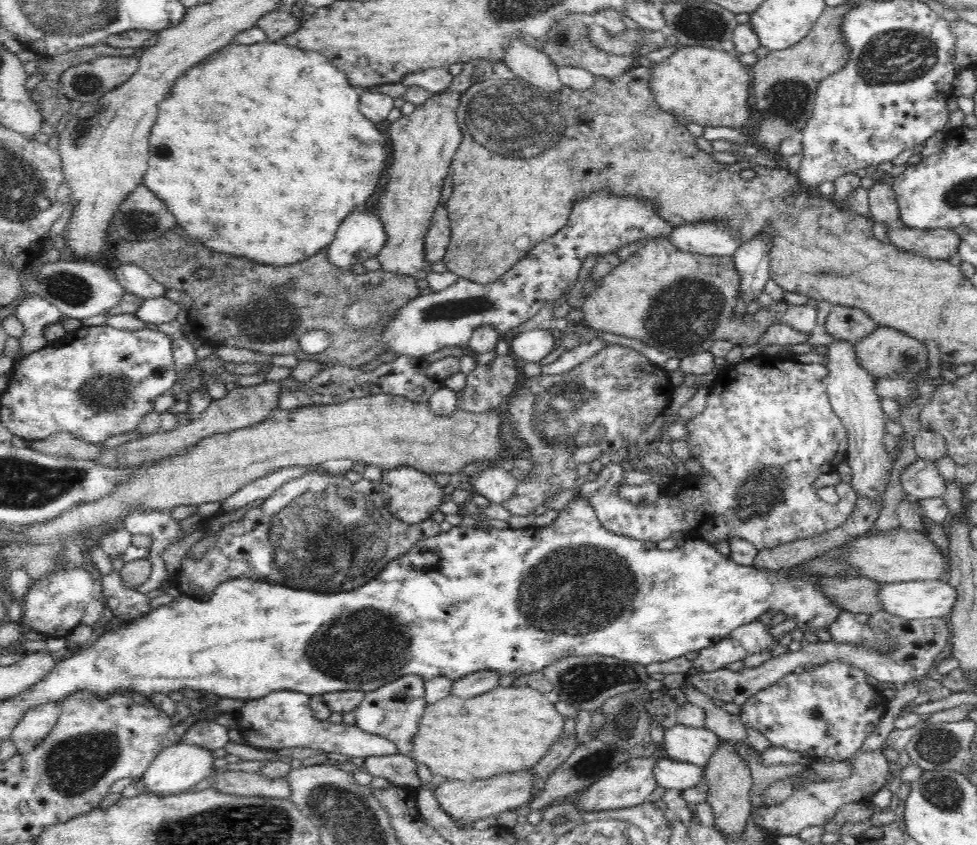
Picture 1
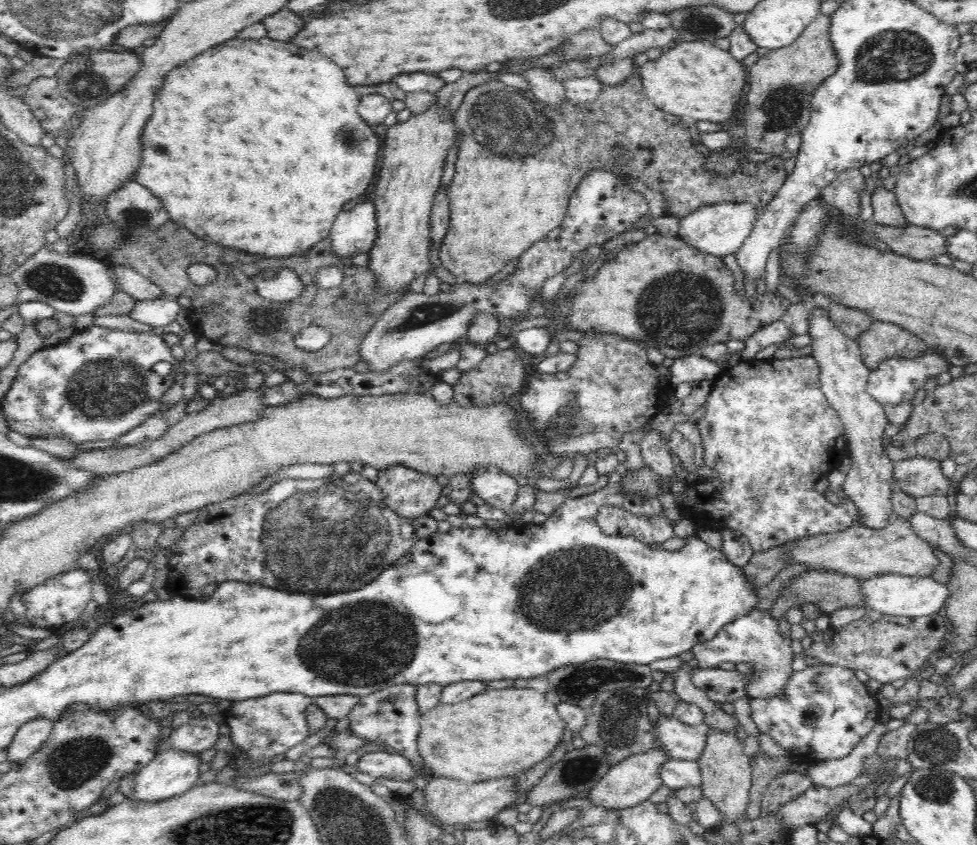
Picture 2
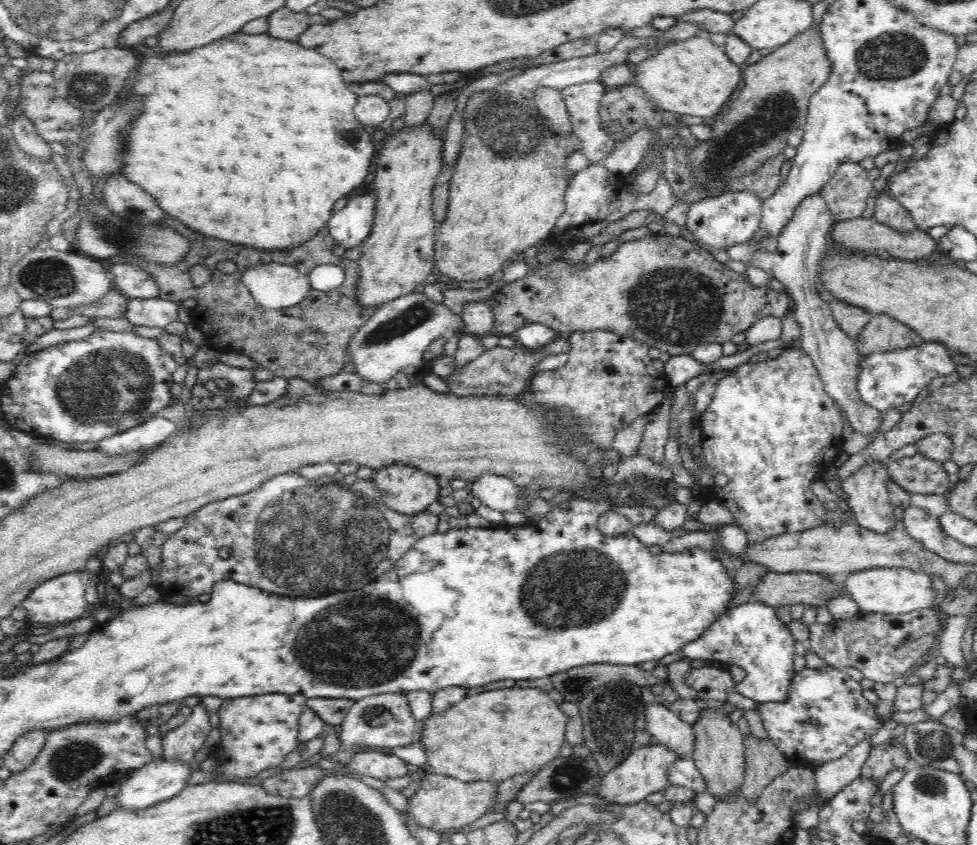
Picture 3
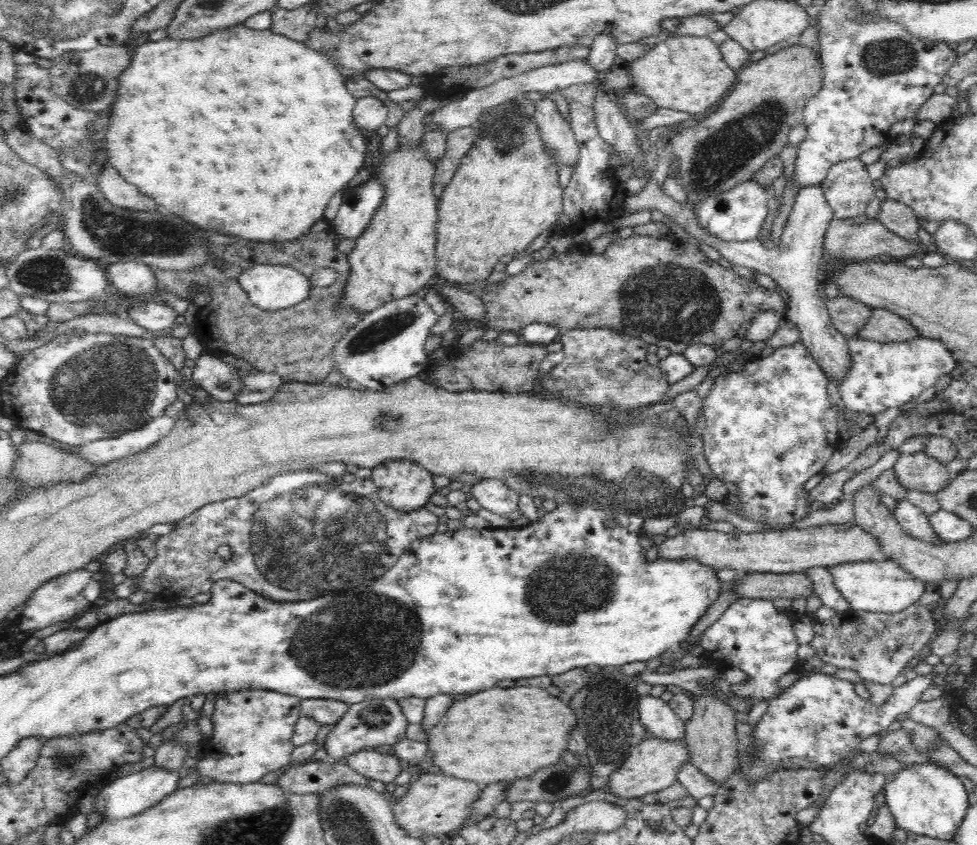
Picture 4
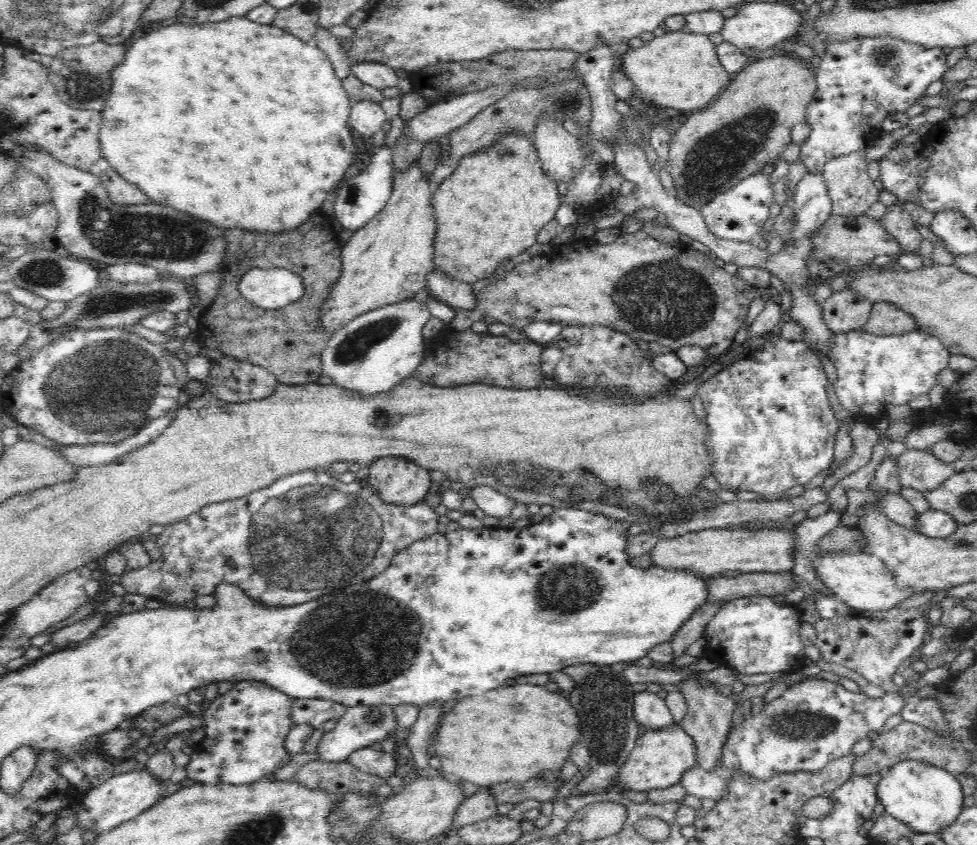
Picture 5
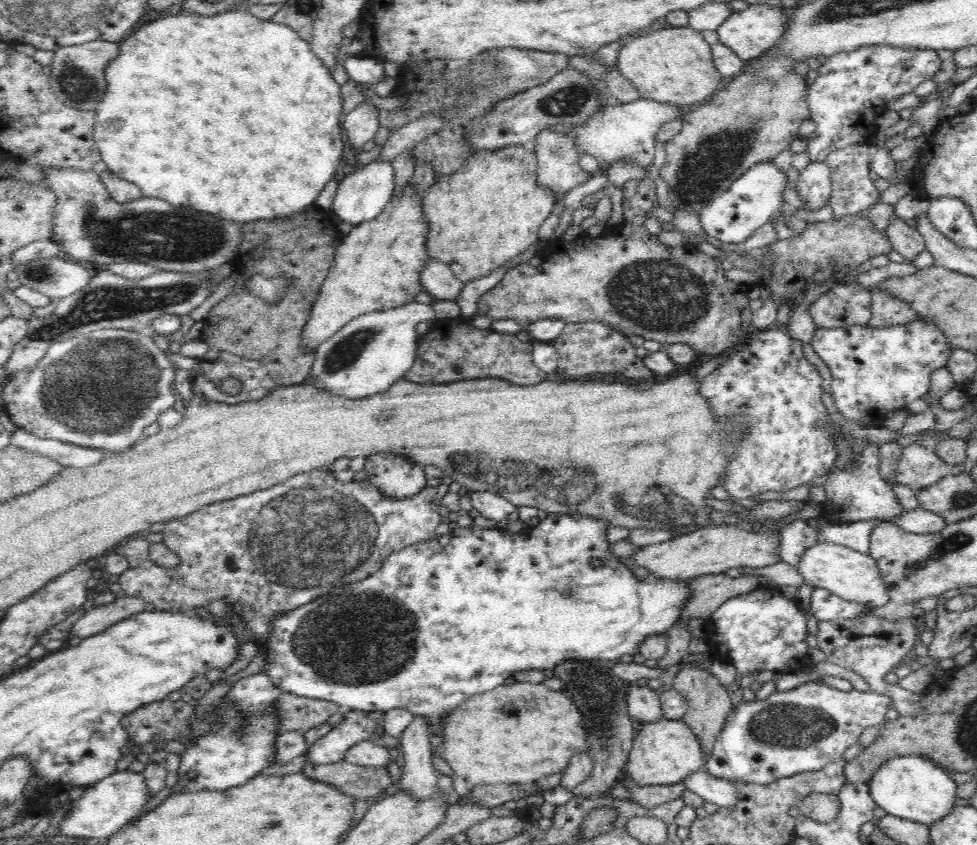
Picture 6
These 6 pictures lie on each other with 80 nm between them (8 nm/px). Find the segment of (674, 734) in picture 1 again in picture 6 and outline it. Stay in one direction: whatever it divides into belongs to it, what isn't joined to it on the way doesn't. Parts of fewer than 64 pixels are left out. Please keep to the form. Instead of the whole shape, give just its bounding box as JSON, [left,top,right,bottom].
[627,682,665,723]

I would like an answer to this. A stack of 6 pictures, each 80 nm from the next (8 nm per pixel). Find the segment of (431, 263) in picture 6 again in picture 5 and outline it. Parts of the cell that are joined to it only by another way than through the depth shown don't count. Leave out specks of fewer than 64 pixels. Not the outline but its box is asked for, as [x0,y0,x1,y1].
[426,268,476,310]

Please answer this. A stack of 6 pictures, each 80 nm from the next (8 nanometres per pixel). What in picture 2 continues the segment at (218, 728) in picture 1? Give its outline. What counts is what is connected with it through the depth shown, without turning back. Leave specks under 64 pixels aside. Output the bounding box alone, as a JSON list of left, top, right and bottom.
[166,716,220,753]

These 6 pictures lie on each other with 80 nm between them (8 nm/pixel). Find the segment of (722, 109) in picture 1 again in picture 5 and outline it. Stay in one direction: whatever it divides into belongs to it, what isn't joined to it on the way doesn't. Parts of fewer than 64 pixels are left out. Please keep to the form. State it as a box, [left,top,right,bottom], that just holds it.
[618,30,733,115]

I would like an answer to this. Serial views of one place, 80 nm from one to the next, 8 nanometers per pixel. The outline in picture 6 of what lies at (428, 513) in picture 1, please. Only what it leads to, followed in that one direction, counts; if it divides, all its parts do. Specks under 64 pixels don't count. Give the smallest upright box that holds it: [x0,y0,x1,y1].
[363,454,427,500]

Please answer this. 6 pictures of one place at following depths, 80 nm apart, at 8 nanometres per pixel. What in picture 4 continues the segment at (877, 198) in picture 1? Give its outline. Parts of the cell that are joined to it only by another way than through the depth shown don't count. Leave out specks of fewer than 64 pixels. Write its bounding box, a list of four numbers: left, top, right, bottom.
[876,199,919,242]

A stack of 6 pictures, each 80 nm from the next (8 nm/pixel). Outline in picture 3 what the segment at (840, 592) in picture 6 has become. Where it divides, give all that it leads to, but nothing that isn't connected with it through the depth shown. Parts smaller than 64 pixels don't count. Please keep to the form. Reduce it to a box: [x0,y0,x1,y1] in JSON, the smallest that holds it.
[844,568,936,614]

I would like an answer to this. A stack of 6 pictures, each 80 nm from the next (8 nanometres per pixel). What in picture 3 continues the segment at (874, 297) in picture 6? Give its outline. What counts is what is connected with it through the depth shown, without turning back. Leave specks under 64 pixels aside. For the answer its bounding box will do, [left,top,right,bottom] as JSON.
[856,314,923,356]

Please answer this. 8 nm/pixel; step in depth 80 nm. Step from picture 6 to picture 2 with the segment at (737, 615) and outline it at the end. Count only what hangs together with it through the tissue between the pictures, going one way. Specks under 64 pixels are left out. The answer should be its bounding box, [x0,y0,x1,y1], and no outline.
[690,609,795,700]

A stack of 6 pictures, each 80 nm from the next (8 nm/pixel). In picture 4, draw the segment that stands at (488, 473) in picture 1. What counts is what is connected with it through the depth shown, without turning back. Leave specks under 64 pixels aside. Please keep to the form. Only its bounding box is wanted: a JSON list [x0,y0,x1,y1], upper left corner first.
[469,481,519,517]

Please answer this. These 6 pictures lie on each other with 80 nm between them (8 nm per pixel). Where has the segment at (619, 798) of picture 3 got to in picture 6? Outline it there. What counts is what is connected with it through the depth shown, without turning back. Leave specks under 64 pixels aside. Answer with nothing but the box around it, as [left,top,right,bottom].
[624,719,704,786]

